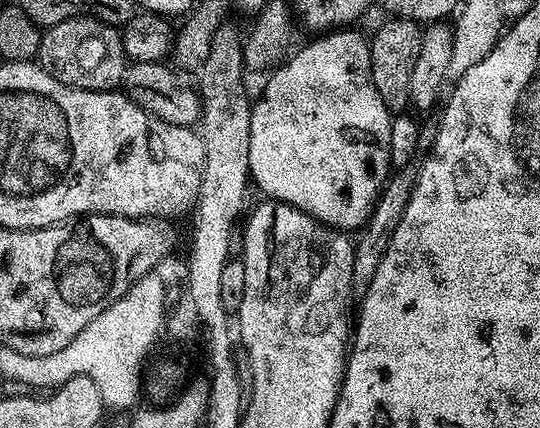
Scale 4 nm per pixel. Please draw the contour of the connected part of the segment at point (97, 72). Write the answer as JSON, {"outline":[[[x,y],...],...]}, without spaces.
{"outline":[[[90,17],[66,19],[46,28],[39,40],[37,62],[66,87],[76,87],[82,91],[109,91],[118,88],[129,66],[120,32],[109,24]]]}

